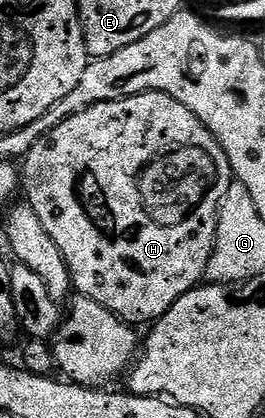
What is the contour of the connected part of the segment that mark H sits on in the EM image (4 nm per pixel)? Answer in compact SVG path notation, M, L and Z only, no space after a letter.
M144 91L138 95L132 95L119 101L107 101L94 107L83 109L83 113L75 113L67 117L51 133L41 135L35 145L23 156L23 162L19 167L19 183L23 188L24 198L31 209L35 209L35 217L43 221L43 229L51 236L51 241L59 245L59 253L63 253L63 261L67 261L69 276L73 282L73 291L77 295L91 297L91 301L99 301L109 311L120 315L126 323L138 325L137 323L152 324L161 318L194 287L205 279L205 270L211 259L215 237L217 236L217 215L221 211L221 203L227 197L227 189L235 182L233 170L213 134L204 127L175 97L171 97L162 91Z

